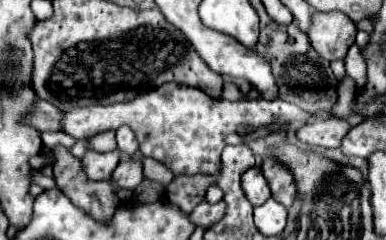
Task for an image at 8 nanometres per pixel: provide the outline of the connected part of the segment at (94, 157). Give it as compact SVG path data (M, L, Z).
M87 151L87 155L83 157L83 169L89 175L89 179L99 179L99 175L101 175L101 179L105 179L105 175L107 175L105 161L107 161L107 153Z

